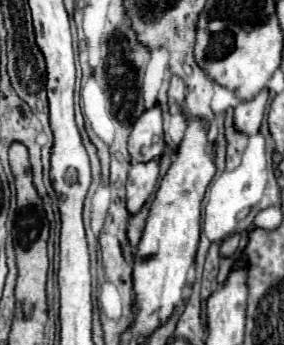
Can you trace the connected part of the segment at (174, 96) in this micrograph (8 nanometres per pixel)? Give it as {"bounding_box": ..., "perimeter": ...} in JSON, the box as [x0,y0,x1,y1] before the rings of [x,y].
{"bounding_box":[168,77,186,113],"perimeter":[[[172,77],[172,81],[170,81],[170,89],[168,89],[168,105],[170,105],[170,113],[182,111],[184,93],[186,93],[186,85],[184,85],[184,81],[178,79],[178,77]]]}

